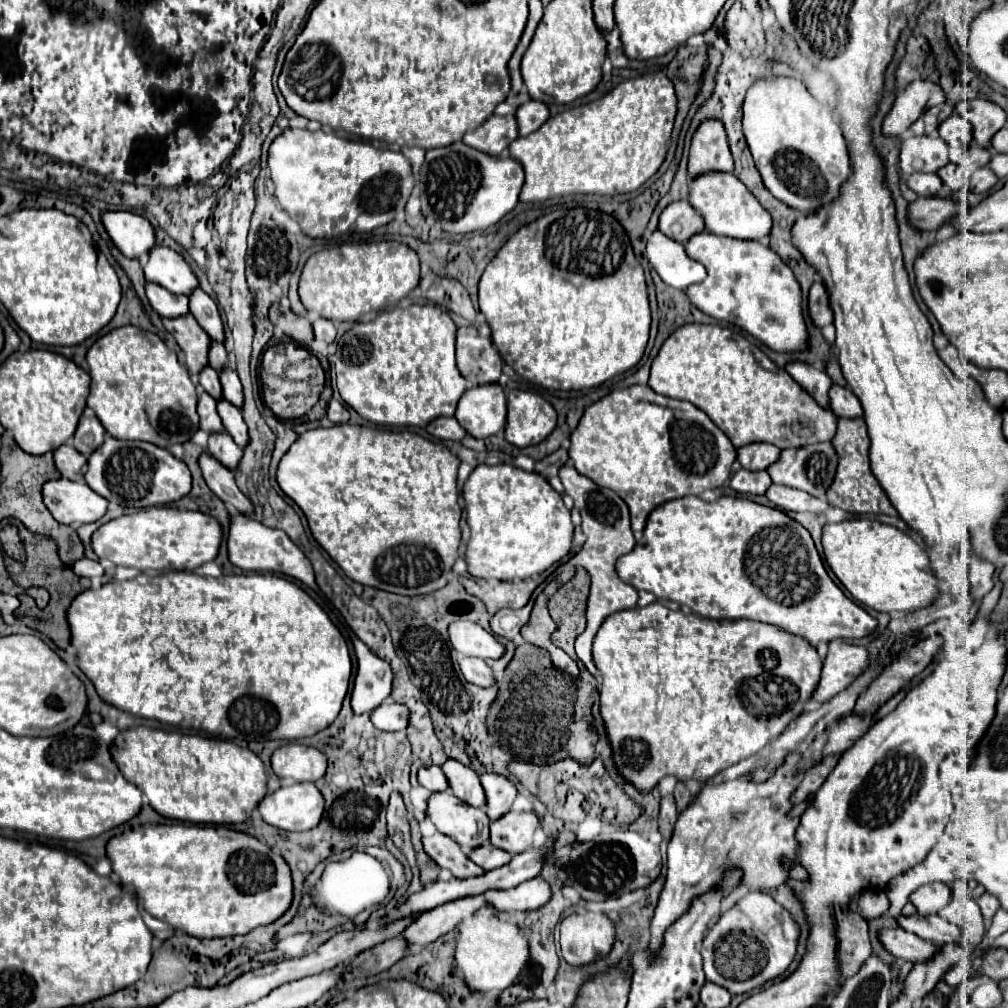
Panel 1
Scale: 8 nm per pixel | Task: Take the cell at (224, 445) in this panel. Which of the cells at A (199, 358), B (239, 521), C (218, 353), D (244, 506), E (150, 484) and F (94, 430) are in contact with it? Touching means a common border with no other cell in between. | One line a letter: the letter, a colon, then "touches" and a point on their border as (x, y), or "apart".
A: apart
B: apart
C: apart
D: touches (218, 462)
E: apart
F: apart

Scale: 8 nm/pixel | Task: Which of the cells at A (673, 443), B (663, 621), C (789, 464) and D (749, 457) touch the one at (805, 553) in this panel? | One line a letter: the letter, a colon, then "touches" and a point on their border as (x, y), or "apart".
A: touches (657, 507)
B: touches (758, 621)
C: apart
D: apart

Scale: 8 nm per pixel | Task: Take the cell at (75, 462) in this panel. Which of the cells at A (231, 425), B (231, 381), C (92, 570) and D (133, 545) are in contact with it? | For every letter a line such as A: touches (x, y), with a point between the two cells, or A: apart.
A: apart
B: apart
C: apart
D: apart

